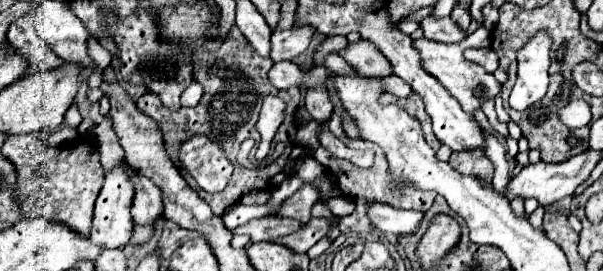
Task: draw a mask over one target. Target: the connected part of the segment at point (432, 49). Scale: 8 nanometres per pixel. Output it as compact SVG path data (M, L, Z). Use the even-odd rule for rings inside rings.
M481 26L474 33L464 38L464 40L452 43L450 46L446 44L440 44L440 42L430 42L426 38L418 38L414 40L414 48L420 52L420 62L422 62L422 68L434 76L450 96L454 96L460 106L466 110L466 112L474 112L482 106L484 100L490 100L494 98L498 92L500 92L500 84L498 80L488 74L480 64L474 64L474 62L468 62L462 58L462 52L468 47L471 47L474 43L487 43L490 46L491 44L491 31Z

